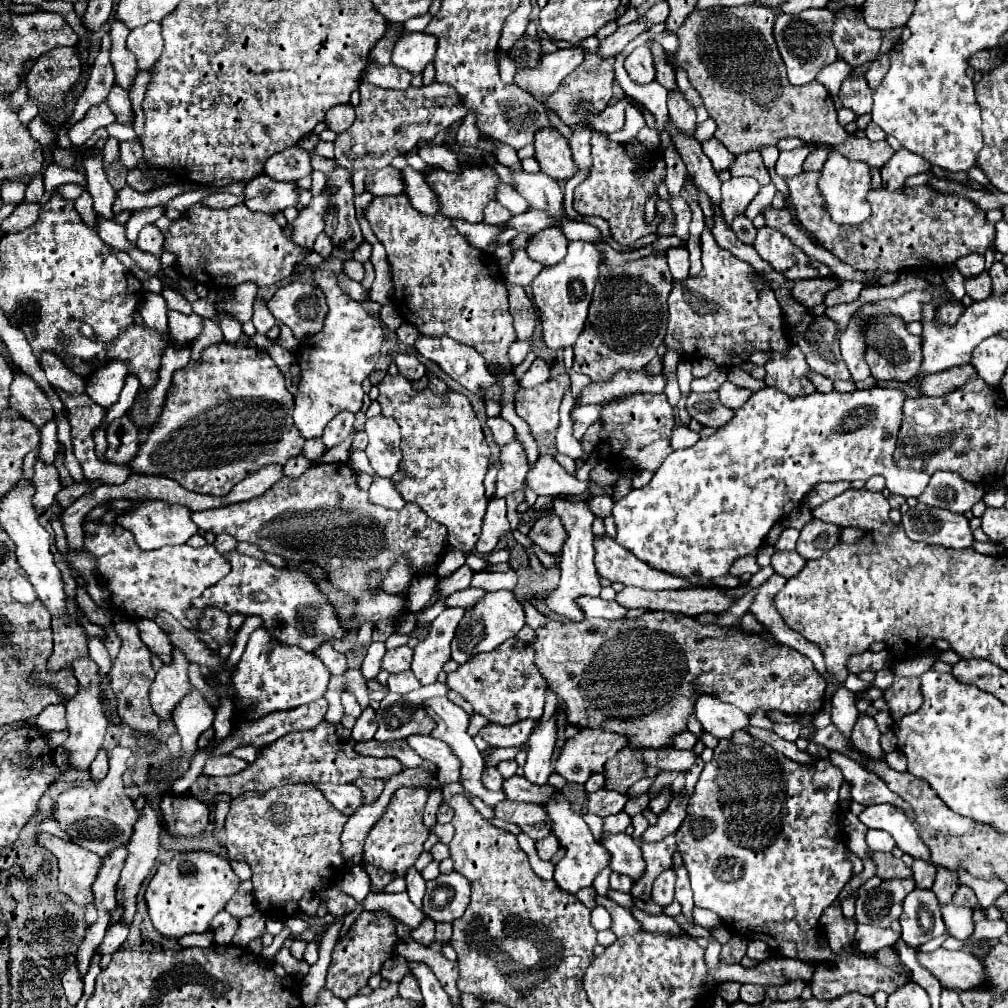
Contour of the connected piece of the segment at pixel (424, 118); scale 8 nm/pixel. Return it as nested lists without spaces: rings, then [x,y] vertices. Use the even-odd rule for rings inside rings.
[[[432,82],[422,88],[410,86],[408,90],[386,90],[374,84],[360,84],[360,104],[356,106],[356,122],[340,132],[334,140],[336,162],[342,168],[384,168],[400,152],[410,152],[418,140],[430,140],[440,130],[448,128],[454,120],[466,116],[466,106],[460,102],[456,88]]]

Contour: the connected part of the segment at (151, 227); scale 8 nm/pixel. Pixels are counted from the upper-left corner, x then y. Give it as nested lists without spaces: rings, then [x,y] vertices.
[[[146,224],[140,234],[138,234],[138,242],[136,246],[144,252],[150,252],[150,254],[156,254],[160,256],[162,252],[162,242],[164,242],[164,234],[156,228],[156,224]]]

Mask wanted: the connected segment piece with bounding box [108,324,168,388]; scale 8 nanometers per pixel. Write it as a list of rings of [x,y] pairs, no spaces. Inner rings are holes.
[[[130,324],[112,346],[108,346],[108,358],[114,360],[128,360],[130,374],[140,378],[140,386],[148,388],[158,378],[160,358],[168,344],[148,326],[144,324]]]

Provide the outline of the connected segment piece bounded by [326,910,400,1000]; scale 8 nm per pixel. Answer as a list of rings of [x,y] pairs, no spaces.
[[[386,910],[378,912],[362,912],[356,922],[352,924],[350,932],[342,942],[336,942],[334,954],[332,954],[332,964],[328,968],[326,976],[326,988],[336,994],[338,998],[346,1000],[358,992],[358,988],[366,986],[368,978],[376,972],[382,970],[382,964],[396,954],[396,944],[398,944],[398,934],[396,934],[396,924],[398,920],[390,916]]]

